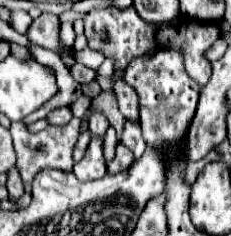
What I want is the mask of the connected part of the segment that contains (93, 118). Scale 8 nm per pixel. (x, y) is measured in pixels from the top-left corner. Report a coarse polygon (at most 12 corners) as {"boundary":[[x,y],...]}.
{"boundary":[[89,111],[89,131],[105,135],[109,121]]}

